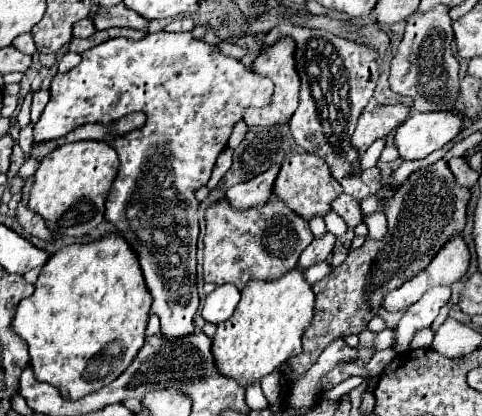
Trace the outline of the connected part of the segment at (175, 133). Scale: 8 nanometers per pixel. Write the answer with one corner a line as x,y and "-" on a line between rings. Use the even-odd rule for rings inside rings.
158,31
158,33
152,33
148,35
146,39
142,41
132,41
132,39
126,39
126,37
116,37
116,39
110,39
106,43
100,43
88,51
82,53
82,61
66,71
66,73
56,73
54,79
52,79
52,85
50,85
50,101
46,105
46,109
42,111
42,117
40,121
36,123
34,127
34,141
40,143
40,141
50,141
50,139
60,139
64,137
66,133
70,133
72,129
76,129
76,125
84,125
84,123
110,123
118,117
124,117
132,111
144,111
148,115
148,121
142,129
136,129
128,135
122,135
122,137
106,137
104,141
108,141
116,151
118,151
118,157
120,157
120,169
118,169
118,175
112,183
112,189
108,193
108,199
106,199
106,219
110,223
116,225
118,233
134,247
134,251
140,255
140,265
142,265
142,271
144,271
144,277
146,277
146,285
154,297
152,301
152,313
156,313
160,317
160,323
162,323
162,329
160,333
166,335
166,337
182,337
186,333
192,333
194,331
194,325
192,325
192,317
196,313
196,309
199,307
200,299
198,291
196,291
196,241
198,241
198,201
194,199
194,191
204,187
210,179
210,173
212,173
212,167
214,167
214,161
218,157
218,153
226,147
226,141
230,137
230,131
232,131
232,125
236,121
242,119
242,111
246,107
264,107
268,101
270,101
270,93
272,93
274,85
270,79
264,79
264,77
258,77
254,75
250,69
246,69
238,59
232,59
232,57
226,57
222,53
218,53
218,49
214,45
208,45
204,41
198,41
194,39
190,33
168,33
168,31

